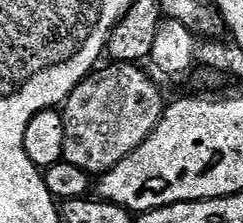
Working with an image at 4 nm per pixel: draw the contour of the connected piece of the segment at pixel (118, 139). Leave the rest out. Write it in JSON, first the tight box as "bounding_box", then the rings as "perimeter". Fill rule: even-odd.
{"bounding_box":[61,64,165,176],"perimeter":[[[107,64],[88,74],[87,78],[67,97],[61,107],[65,124],[65,148],[63,161],[81,168],[89,176],[102,176],[125,156],[129,156],[151,135],[163,118],[165,101],[159,86],[146,74],[139,64]]]}

